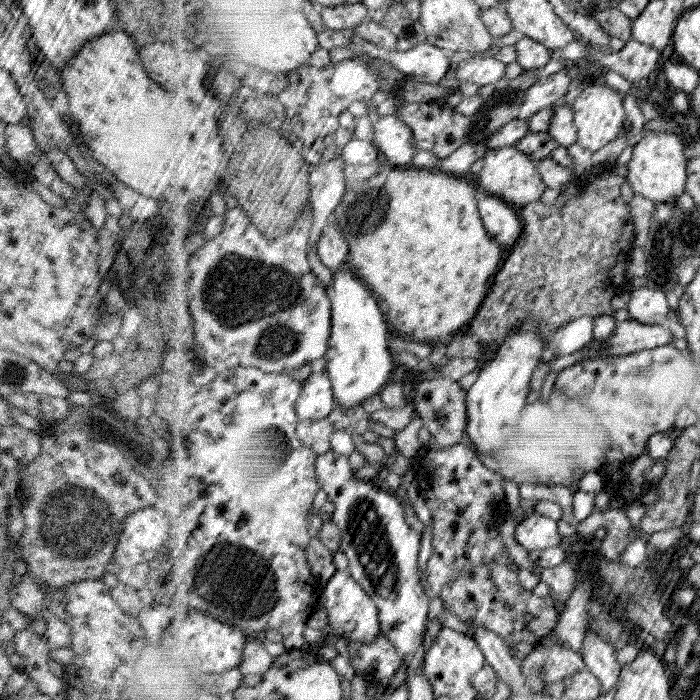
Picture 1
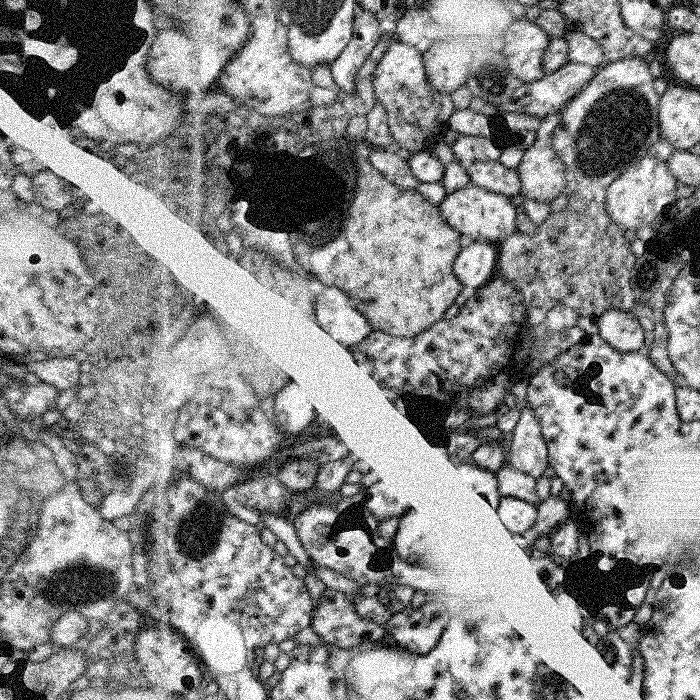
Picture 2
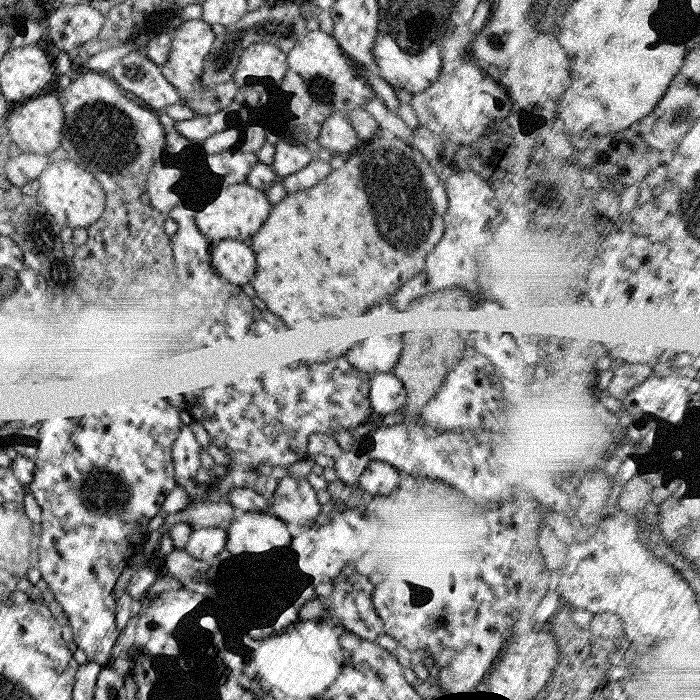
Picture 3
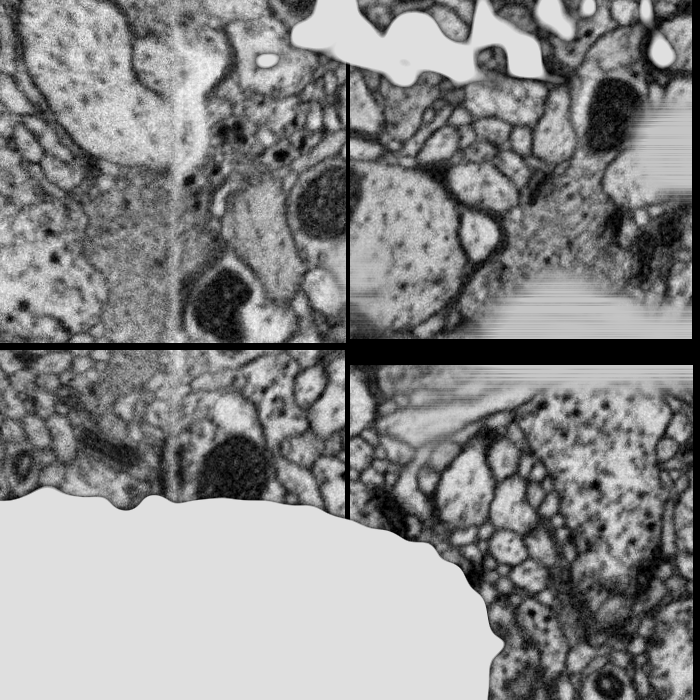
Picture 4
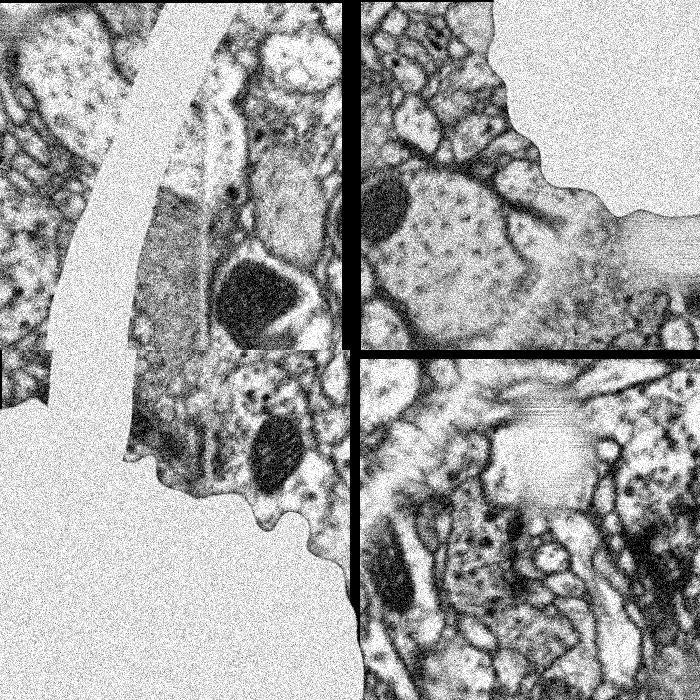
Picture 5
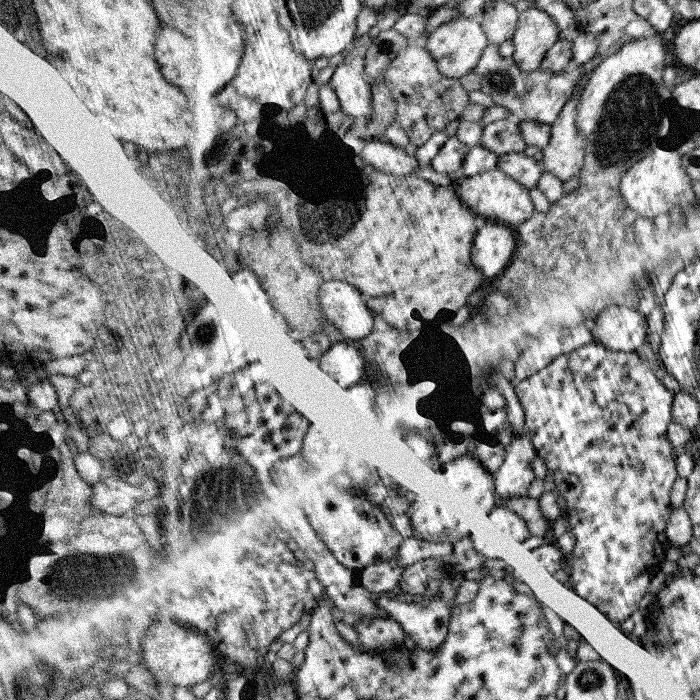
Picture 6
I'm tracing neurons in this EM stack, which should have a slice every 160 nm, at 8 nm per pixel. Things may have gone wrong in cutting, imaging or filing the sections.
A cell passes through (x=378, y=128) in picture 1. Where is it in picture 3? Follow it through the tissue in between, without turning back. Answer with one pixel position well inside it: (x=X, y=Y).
(x=356, y=17)

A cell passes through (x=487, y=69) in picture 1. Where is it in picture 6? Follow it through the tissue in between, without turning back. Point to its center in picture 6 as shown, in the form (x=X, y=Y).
(x=426, y=101)

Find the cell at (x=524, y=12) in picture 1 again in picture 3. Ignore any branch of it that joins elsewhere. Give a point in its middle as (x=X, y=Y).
(x=194, y=40)

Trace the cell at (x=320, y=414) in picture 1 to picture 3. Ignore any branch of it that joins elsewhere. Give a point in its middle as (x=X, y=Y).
(x=387, y=396)

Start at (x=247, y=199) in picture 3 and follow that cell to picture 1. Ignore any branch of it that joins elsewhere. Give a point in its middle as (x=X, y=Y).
(x=507, y=174)

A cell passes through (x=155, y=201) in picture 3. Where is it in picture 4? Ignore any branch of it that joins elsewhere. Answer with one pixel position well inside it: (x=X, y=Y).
(x=553, y=138)

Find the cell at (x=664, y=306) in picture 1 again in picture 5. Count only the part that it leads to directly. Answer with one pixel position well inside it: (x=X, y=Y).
(x=675, y=337)

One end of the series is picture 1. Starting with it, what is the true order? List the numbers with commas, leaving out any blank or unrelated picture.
1, 5, 4, 6, 2, 3

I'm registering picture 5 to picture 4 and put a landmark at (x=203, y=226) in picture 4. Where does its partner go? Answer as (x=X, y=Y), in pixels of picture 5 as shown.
(x=231, y=239)

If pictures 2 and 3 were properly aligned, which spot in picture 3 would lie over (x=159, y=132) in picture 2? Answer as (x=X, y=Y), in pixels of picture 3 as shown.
(x=555, y=135)

